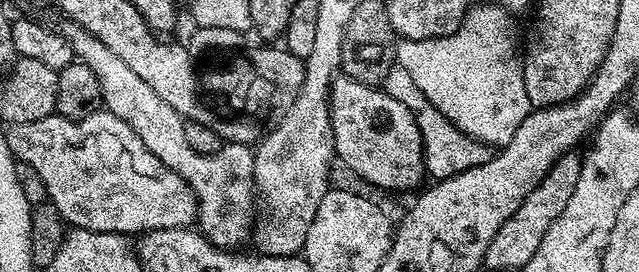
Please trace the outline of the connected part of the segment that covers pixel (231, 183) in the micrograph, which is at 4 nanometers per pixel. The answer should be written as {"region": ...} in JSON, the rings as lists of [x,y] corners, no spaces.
{"region":[[[62,23],[59,31],[67,38],[67,42],[71,42],[74,57],[80,63],[91,66],[91,70],[95,70],[95,78],[99,78],[99,90],[103,90],[104,111],[115,114],[115,118],[123,118],[123,122],[127,122],[127,126],[131,126],[131,130],[135,130],[135,134],[139,134],[143,146],[147,146],[147,150],[151,150],[151,154],[155,154],[159,158],[159,162],[163,162],[163,166],[167,166],[175,174],[179,174],[179,178],[183,178],[183,182],[187,182],[187,186],[191,186],[197,199],[196,223],[199,225],[201,235],[207,237],[216,248],[222,250],[240,249],[237,247],[248,236],[250,239],[255,228],[255,216],[253,220],[253,200],[255,204],[254,149],[247,144],[225,142],[222,143],[219,150],[215,150],[211,154],[199,154],[199,150],[191,150],[191,142],[187,142],[187,137],[183,135],[186,121],[178,112],[171,110],[171,106],[167,106],[167,102],[163,102],[163,98],[159,98],[159,94],[155,94],[155,90],[151,90],[151,86],[147,86],[147,82],[143,82],[143,78],[139,78],[139,74],[135,74],[135,70],[131,70],[131,66],[127,66],[127,62],[123,62],[118,55],[107,50],[107,46],[103,46],[103,42],[99,42],[99,38],[95,38],[95,34],[83,30],[78,24]]]}

